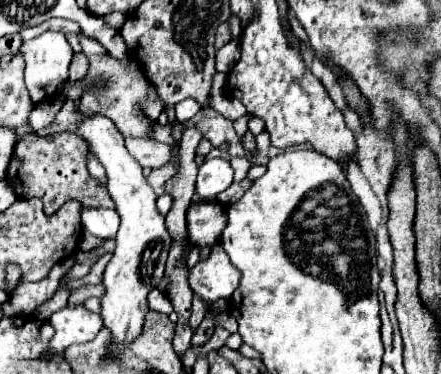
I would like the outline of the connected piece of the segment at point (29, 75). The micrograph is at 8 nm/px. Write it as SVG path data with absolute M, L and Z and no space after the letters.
M46 32L36 36L34 40L28 40L22 44L20 52L24 52L24 60L26 60L26 88L30 92L30 98L34 104L40 104L48 98L52 98L60 86L68 80L68 64L72 60L72 46L68 44L66 36L60 32Z

